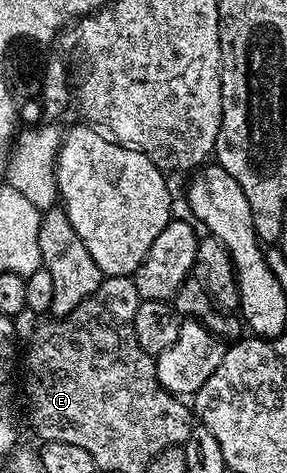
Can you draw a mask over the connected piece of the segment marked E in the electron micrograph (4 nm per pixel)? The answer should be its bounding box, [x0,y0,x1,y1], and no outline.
[22,277,194,452]

